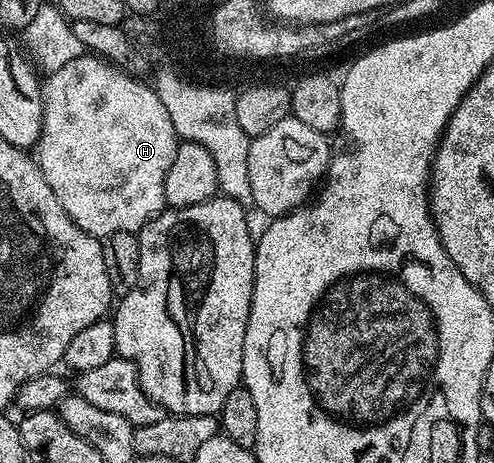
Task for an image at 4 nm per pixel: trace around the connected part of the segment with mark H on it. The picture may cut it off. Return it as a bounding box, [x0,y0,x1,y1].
[35,53,179,237]

